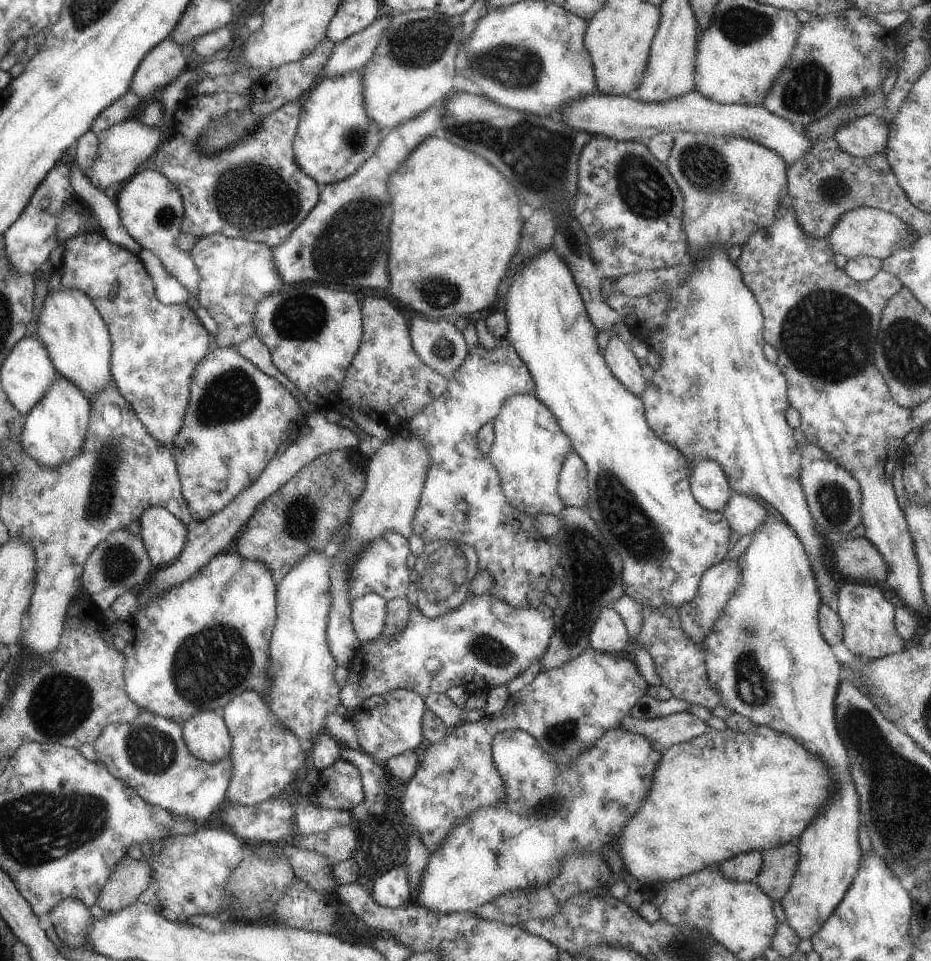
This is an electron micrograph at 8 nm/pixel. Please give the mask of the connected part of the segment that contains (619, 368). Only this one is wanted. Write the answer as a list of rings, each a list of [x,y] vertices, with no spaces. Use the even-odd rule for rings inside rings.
[[[614,330],[608,332],[608,342],[602,356],[616,380],[632,394],[640,397],[648,384],[642,376],[643,368],[632,350],[626,346],[626,342]]]

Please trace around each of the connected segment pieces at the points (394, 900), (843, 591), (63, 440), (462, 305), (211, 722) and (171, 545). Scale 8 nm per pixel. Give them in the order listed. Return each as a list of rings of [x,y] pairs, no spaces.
[[[399,866],[386,872],[374,882],[372,898],[379,906],[396,909],[410,904],[411,892],[408,882],[408,870]]]
[[[846,582],[837,588],[838,608],[836,614],[843,627],[843,643],[850,652],[865,659],[883,658],[899,654],[909,647],[906,640],[898,636],[894,625],[895,604],[885,598],[883,590],[876,586],[864,586],[856,582]]]
[[[58,374],[46,390],[46,396],[24,417],[24,430],[20,436],[22,449],[45,466],[58,466],[72,458],[74,452],[80,452],[89,417],[89,397],[72,380]]]
[[[430,136],[424,140],[400,166],[390,174],[388,180],[388,194],[390,194],[390,206],[394,208],[392,224],[390,224],[390,256],[388,256],[388,274],[390,274],[390,294],[404,306],[410,306],[412,310],[424,314],[430,319],[455,319],[458,317],[474,318],[482,316],[494,308],[498,300],[499,286],[505,281],[511,261],[516,257],[517,251],[522,244],[524,235],[525,218],[520,206],[520,198],[516,196],[514,188],[506,184],[506,178],[484,158],[470,152],[470,150],[460,148],[446,140],[444,136]]]
[[[202,710],[181,722],[186,747],[199,760],[216,762],[231,752],[232,740],[220,710]]]
[[[149,506],[140,518],[138,532],[154,569],[175,562],[186,547],[187,525],[160,506]]]

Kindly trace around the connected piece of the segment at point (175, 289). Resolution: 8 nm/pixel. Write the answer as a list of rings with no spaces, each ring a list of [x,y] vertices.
[[[141,249],[138,256],[150,276],[151,283],[154,284],[155,296],[159,302],[190,307],[190,301],[193,299],[190,292],[166,272],[163,263],[150,250]]]

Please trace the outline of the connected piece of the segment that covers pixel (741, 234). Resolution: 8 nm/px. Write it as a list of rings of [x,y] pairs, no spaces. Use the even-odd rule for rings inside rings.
[[[678,131],[665,166],[682,192],[689,257],[717,243],[727,252],[734,245],[743,246],[752,232],[770,226],[780,204],[788,202],[789,166],[752,140]]]

